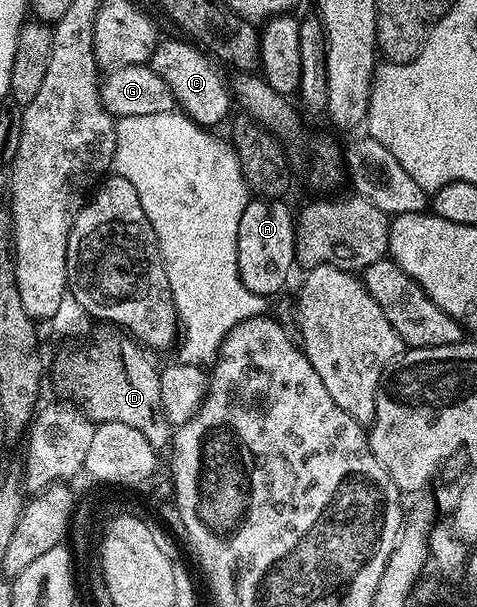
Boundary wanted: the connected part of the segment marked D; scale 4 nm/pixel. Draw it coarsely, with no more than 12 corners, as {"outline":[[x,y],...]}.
{"outline":[[106,329],[62,363],[95,424],[120,421],[169,448],[160,377],[133,338]]}

